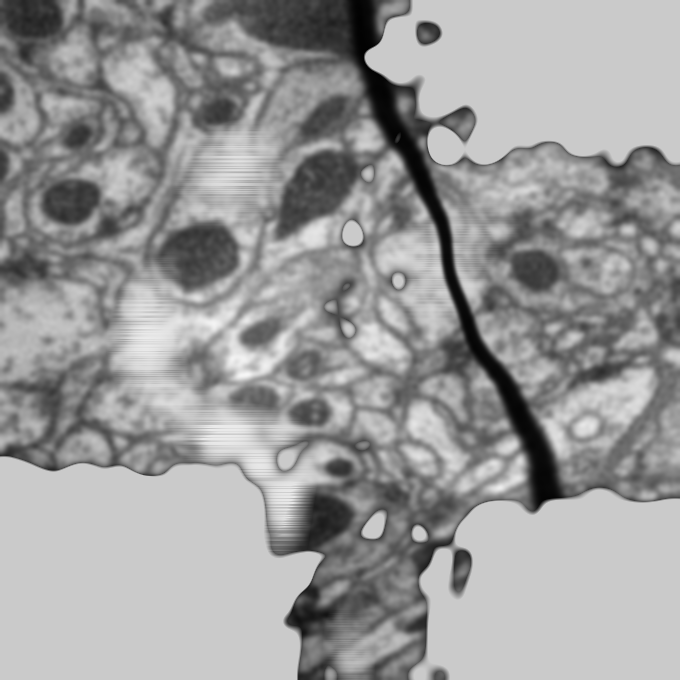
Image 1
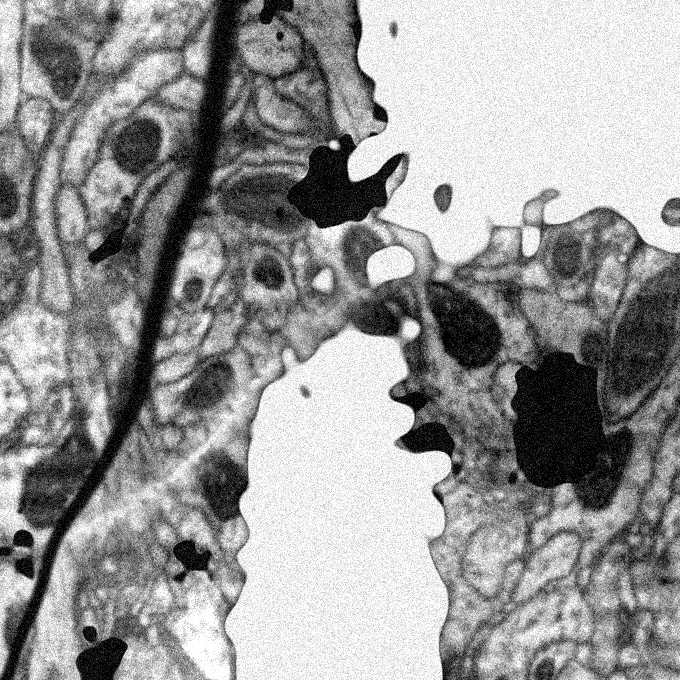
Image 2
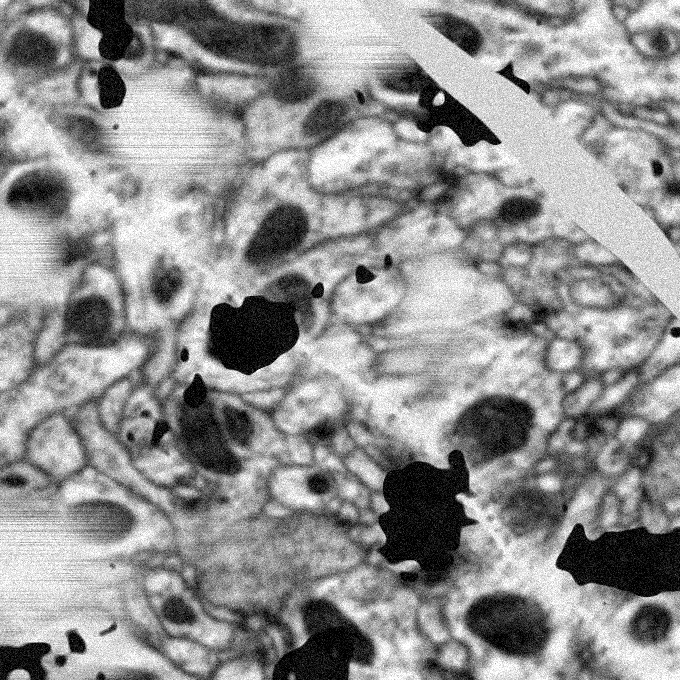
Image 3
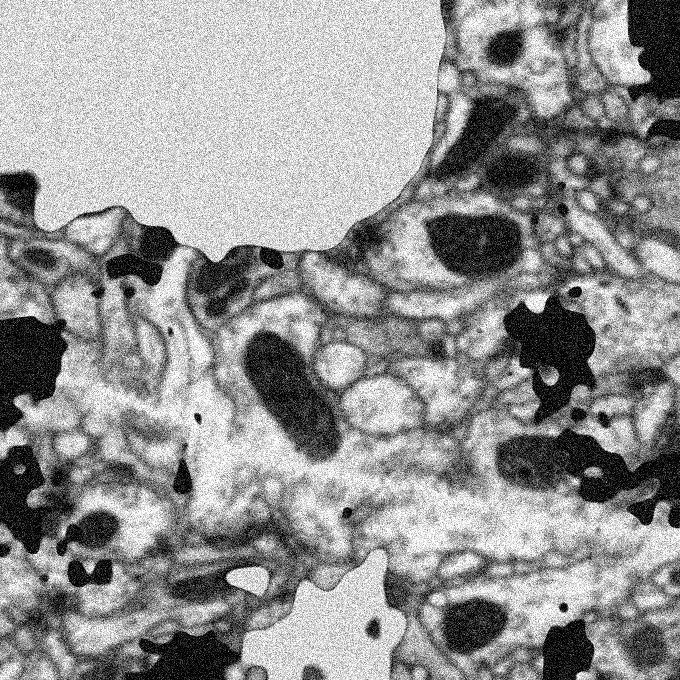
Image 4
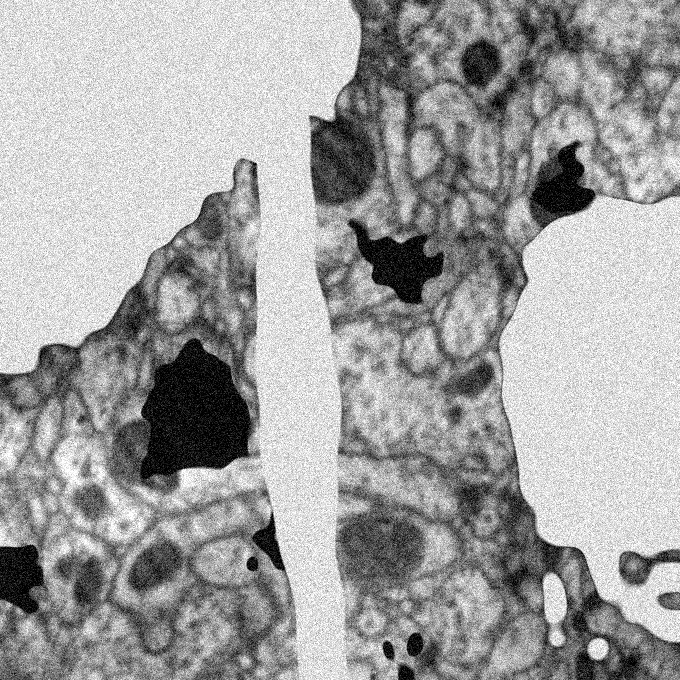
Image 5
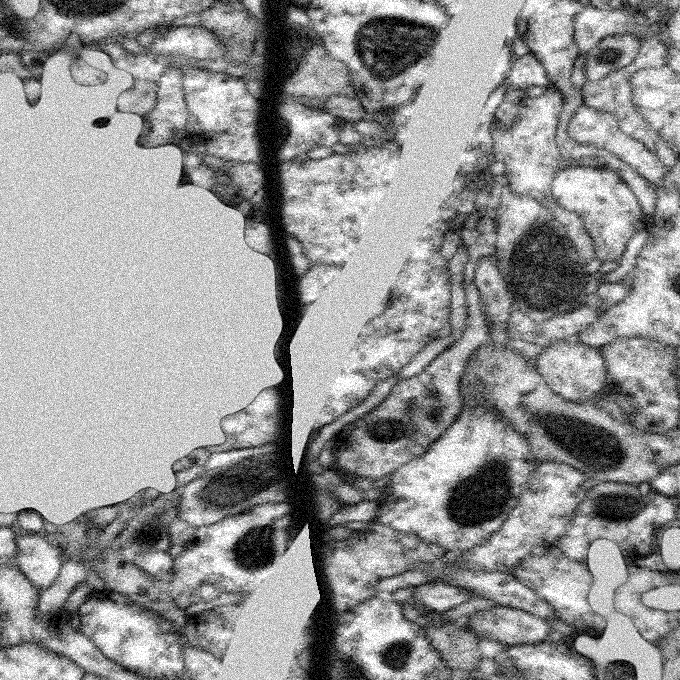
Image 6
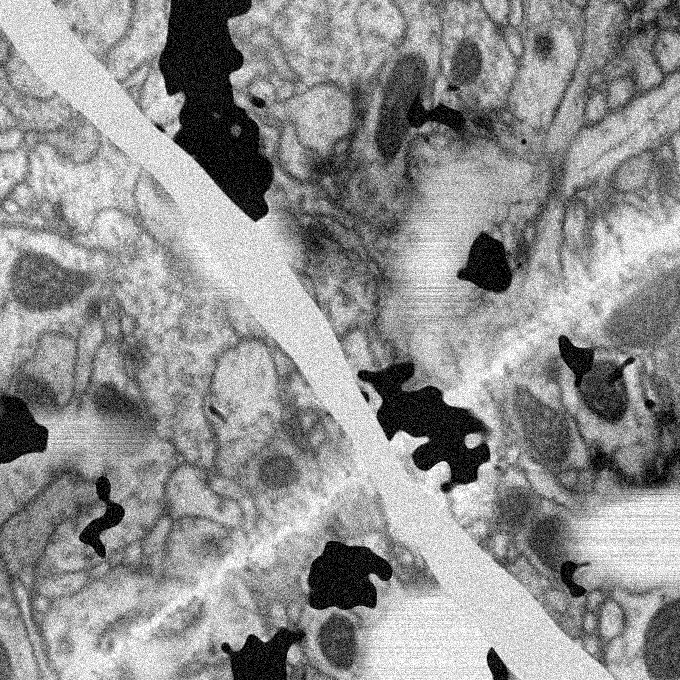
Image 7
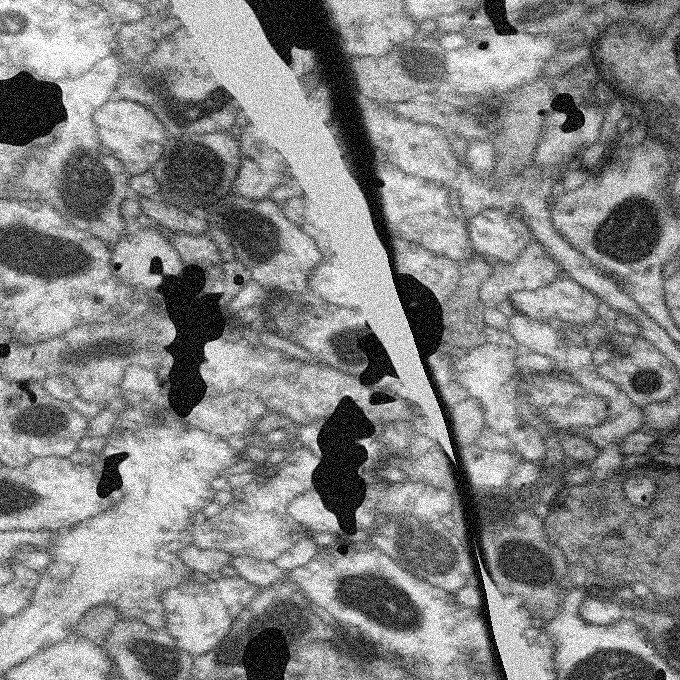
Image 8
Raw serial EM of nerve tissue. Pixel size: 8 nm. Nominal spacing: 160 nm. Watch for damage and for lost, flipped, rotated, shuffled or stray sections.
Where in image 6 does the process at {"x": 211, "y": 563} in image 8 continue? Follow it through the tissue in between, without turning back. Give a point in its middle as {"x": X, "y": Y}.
{"x": 438, "y": 597}

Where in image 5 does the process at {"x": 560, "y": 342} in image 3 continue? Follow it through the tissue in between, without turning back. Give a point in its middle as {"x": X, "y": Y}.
{"x": 425, "y": 151}

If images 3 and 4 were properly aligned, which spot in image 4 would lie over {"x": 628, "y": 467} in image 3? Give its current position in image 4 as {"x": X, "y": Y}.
{"x": 601, "y": 189}

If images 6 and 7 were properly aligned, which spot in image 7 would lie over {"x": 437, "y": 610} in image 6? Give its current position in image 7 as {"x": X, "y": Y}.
{"x": 587, "y": 199}

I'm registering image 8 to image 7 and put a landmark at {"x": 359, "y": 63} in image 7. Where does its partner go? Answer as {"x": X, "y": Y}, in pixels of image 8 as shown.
{"x": 71, "y": 303}

